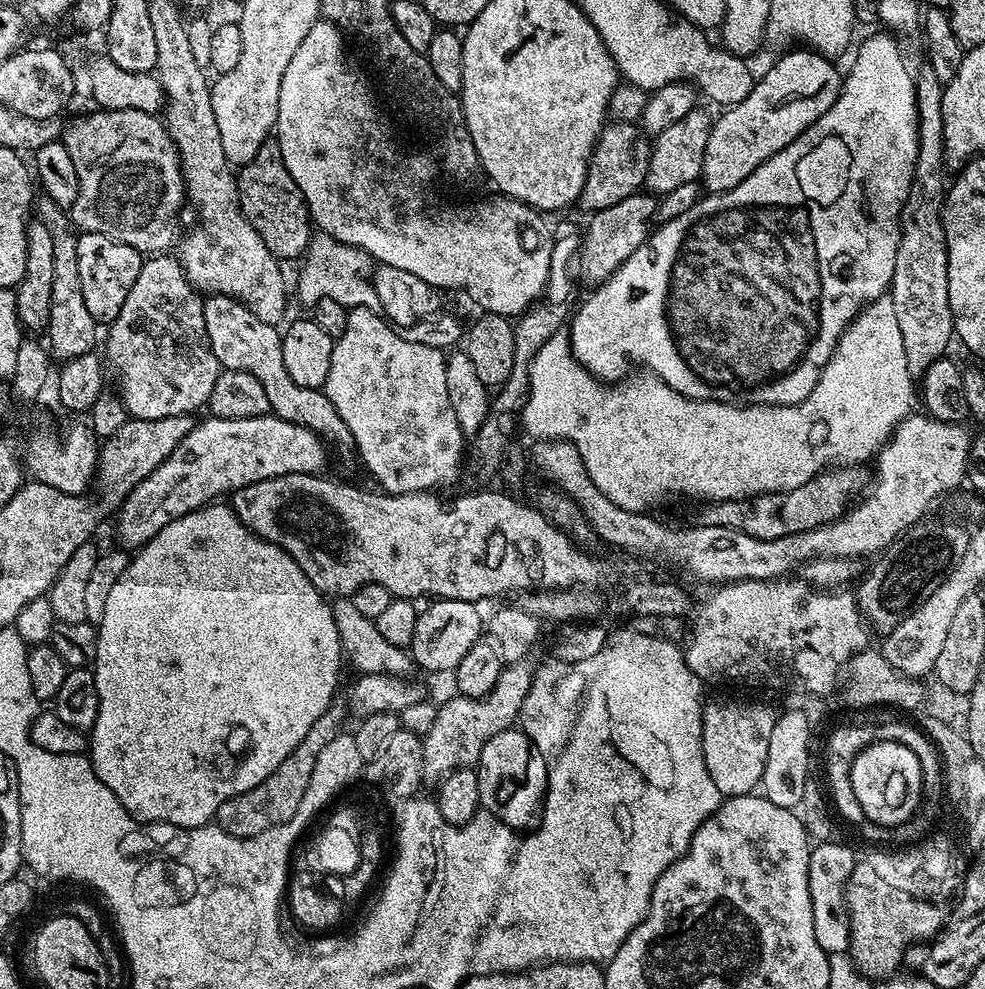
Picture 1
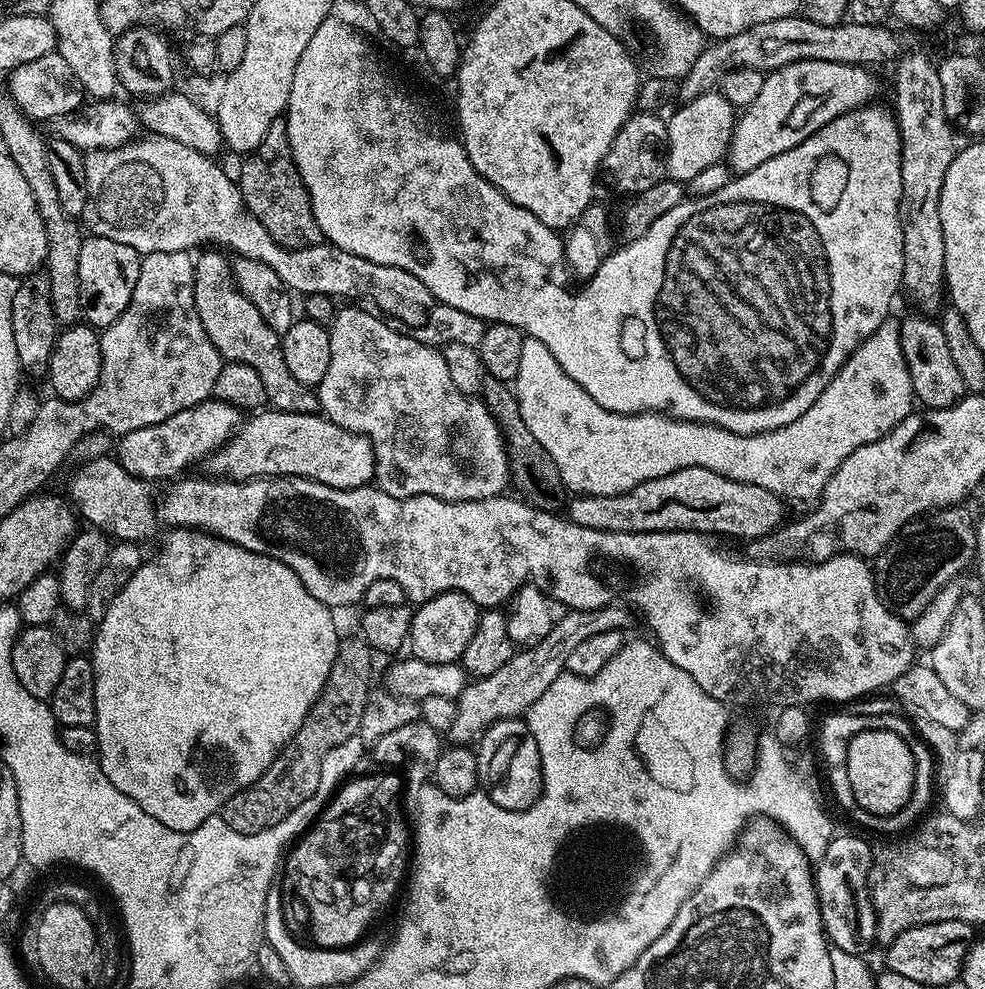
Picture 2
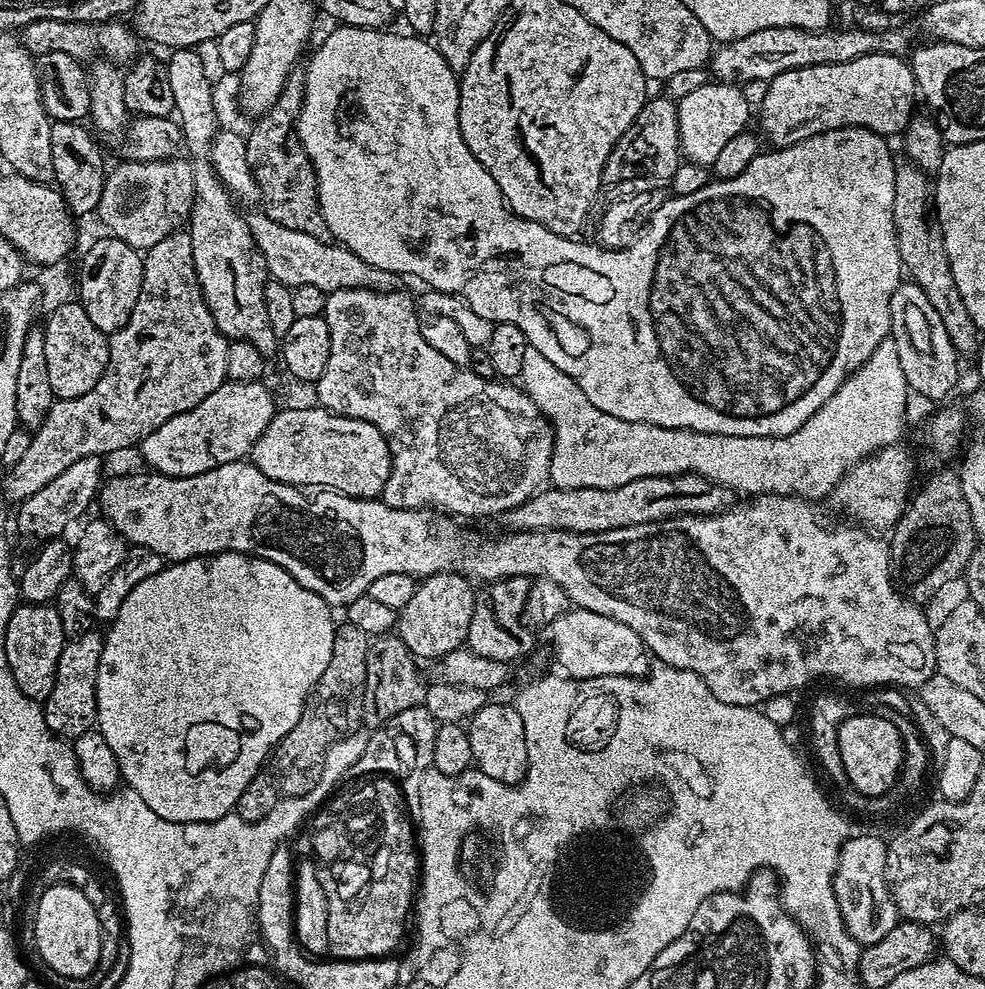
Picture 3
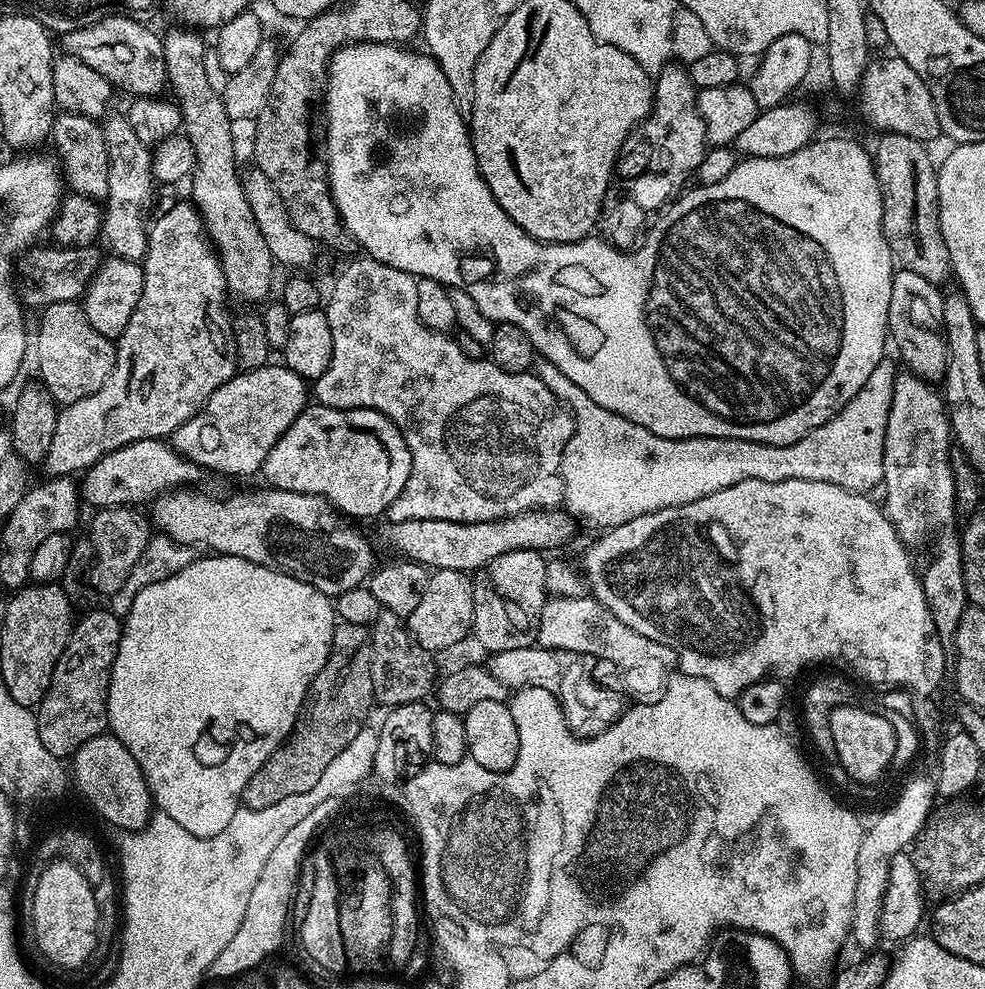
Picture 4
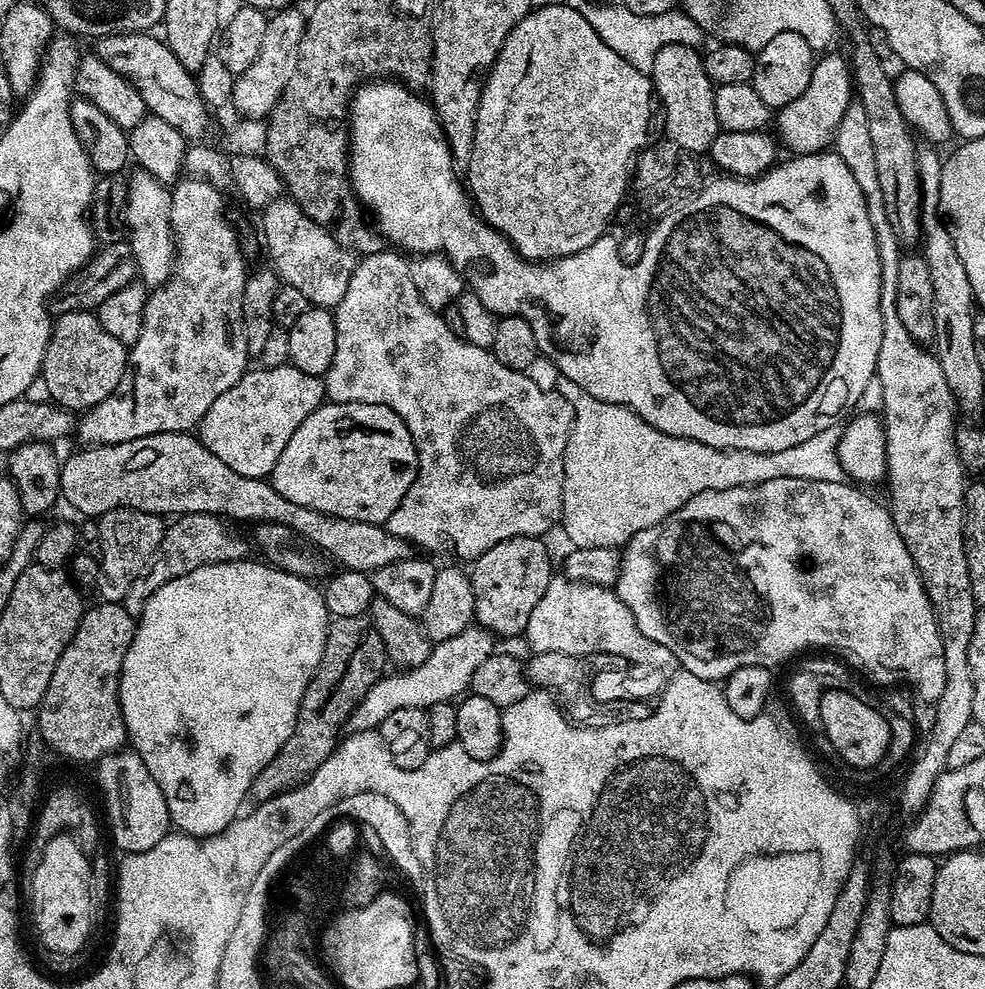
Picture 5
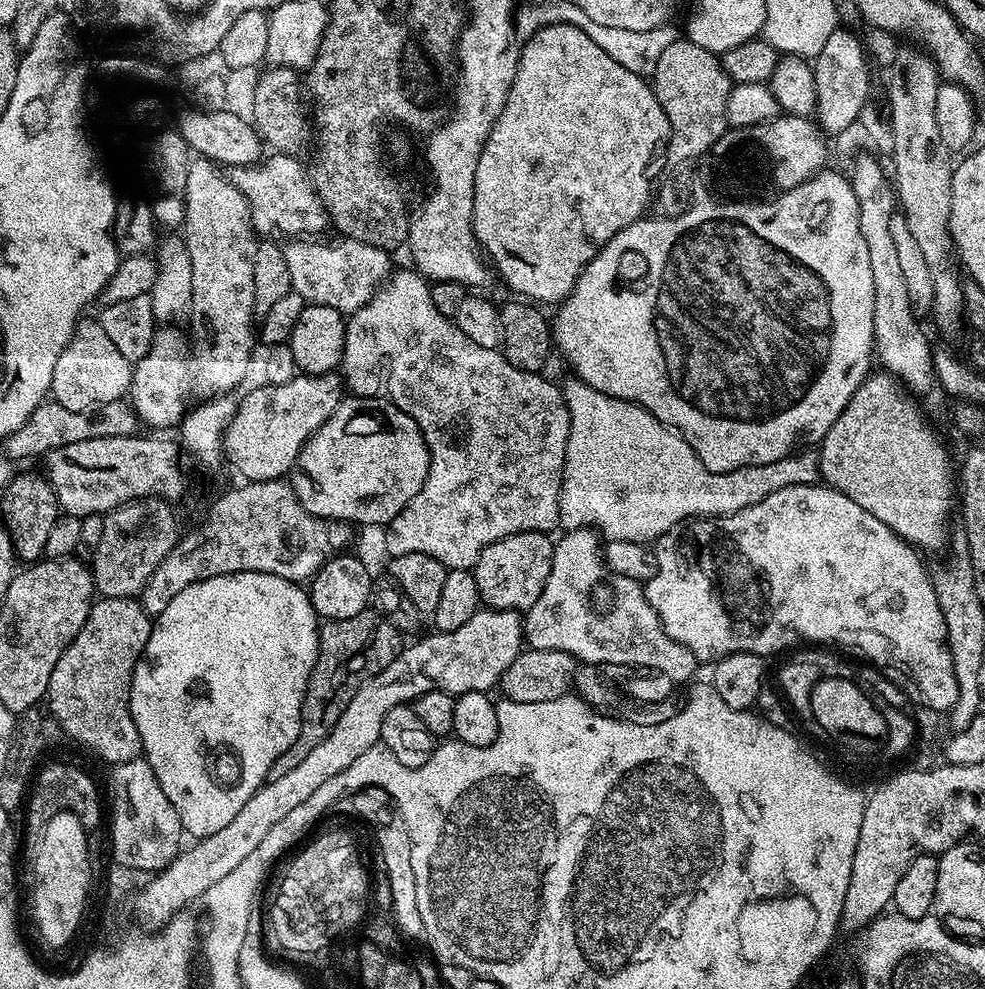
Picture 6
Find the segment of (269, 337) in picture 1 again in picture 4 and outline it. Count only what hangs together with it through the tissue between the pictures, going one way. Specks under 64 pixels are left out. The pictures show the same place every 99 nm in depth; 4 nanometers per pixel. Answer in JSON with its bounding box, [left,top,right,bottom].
[163,26,274,306]

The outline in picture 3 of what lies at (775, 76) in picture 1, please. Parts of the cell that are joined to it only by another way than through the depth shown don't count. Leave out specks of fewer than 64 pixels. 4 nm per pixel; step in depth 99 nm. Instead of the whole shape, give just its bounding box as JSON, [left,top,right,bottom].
[758,52,918,149]

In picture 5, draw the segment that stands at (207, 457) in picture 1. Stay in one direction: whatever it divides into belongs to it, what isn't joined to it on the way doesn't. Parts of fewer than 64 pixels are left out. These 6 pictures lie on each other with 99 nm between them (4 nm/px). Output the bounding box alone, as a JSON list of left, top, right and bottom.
[270,402,418,526]

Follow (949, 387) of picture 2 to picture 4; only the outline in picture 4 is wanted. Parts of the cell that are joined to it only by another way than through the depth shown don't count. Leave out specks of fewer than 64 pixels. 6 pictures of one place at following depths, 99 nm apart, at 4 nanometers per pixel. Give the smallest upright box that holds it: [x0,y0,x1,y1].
[888,268,948,382]

